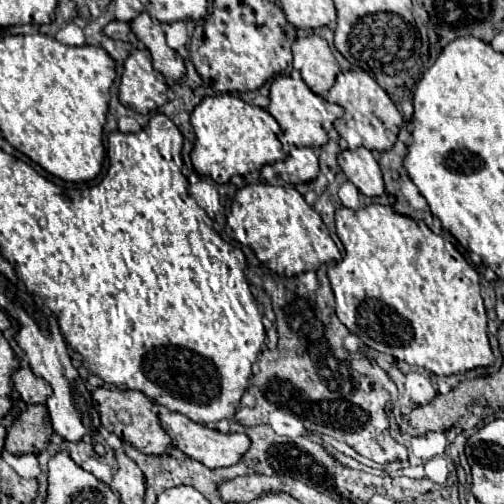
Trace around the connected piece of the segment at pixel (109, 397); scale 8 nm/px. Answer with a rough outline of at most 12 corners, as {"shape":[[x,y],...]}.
{"shape":[[99,387],[101,425],[145,455],[173,447],[141,391]]}

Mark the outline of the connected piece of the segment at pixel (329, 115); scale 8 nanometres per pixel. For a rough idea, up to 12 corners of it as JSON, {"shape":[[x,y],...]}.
{"shape":[[297,67],[271,83],[278,139],[321,147],[344,115]]}

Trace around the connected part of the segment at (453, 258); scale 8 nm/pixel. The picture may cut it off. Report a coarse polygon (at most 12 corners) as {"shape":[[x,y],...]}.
{"shape":[[335,211],[337,317],[435,375],[495,363],[479,273],[423,221]]}

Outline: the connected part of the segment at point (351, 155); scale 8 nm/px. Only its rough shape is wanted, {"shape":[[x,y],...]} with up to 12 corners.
{"shape":[[365,147],[339,153],[339,167],[367,197],[385,193],[377,159]]}

